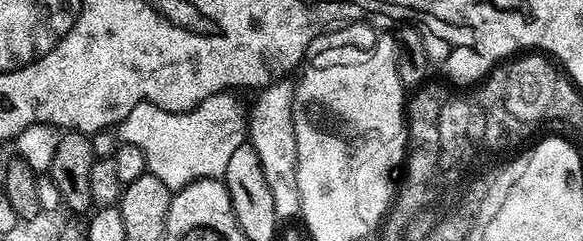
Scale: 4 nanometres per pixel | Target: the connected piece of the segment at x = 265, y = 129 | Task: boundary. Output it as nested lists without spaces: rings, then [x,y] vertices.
[[[292,81],[272,82],[264,87],[251,102],[248,111],[249,128],[248,145],[259,152],[259,164],[263,164],[263,176],[267,176],[267,188],[271,188],[271,196],[275,200],[275,212],[278,219],[296,219],[301,213],[299,200],[299,184],[297,183],[297,145],[295,144],[295,124],[293,123]]]

